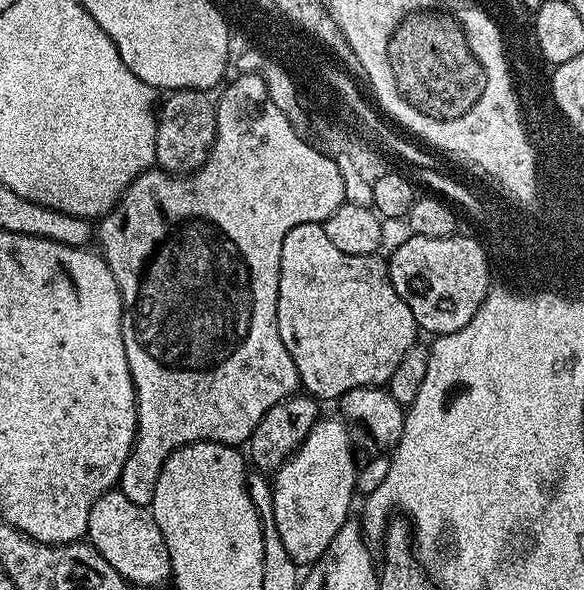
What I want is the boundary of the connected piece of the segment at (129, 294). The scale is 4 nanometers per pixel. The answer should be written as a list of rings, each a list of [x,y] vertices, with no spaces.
[[[239,73],[233,77],[222,86],[219,93],[215,148],[207,156],[207,162],[194,173],[186,175],[164,173],[158,167],[142,173],[124,191],[118,203],[111,208],[111,212],[103,214],[97,225],[97,245],[99,241],[101,256],[106,261],[109,271],[113,271],[117,287],[123,292],[125,359],[129,363],[129,371],[135,384],[137,407],[135,446],[131,448],[129,459],[125,459],[118,488],[129,499],[133,499],[133,503],[144,507],[151,504],[151,496],[161,475],[161,467],[165,459],[169,459],[171,452],[194,441],[216,441],[222,445],[242,446],[242,441],[243,444],[250,442],[251,432],[255,430],[257,423],[261,423],[265,411],[292,396],[300,388],[299,372],[289,351],[285,351],[285,343],[281,343],[281,331],[277,327],[281,243],[285,243],[285,235],[293,231],[293,227],[310,221],[322,223],[329,215],[333,215],[333,211],[337,211],[337,207],[341,207],[347,201],[343,176],[334,156],[328,156],[318,148],[315,150],[306,136],[288,128],[288,120],[281,107],[277,107],[277,103],[269,99],[265,79],[261,79],[261,75],[256,73]]]

